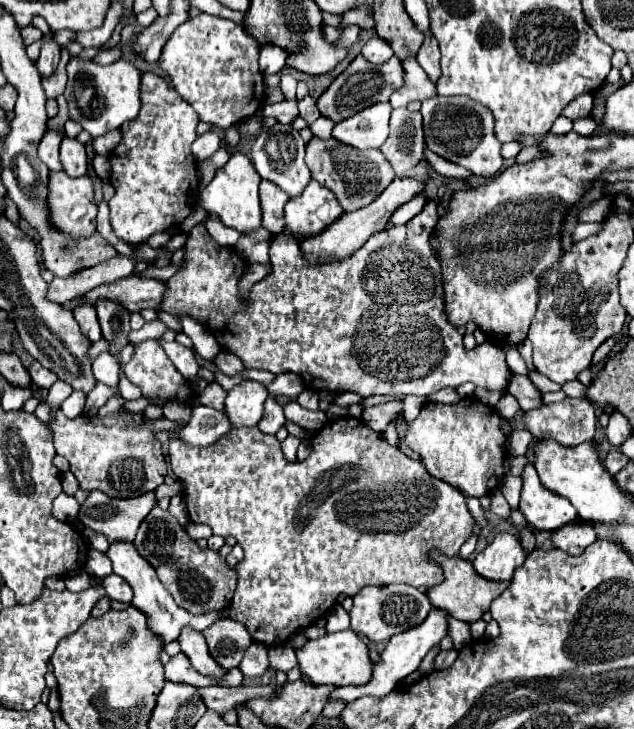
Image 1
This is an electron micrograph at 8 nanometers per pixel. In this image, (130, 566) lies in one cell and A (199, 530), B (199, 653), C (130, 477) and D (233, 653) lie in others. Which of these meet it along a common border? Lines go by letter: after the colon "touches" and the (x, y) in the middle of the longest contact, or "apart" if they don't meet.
A: apart
B: touches (190, 626)
C: apart
D: touches (211, 624)

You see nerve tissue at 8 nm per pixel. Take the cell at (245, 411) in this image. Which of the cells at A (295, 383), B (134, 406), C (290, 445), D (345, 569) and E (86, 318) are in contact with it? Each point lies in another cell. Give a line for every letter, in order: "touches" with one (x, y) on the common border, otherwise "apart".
A: touches (266, 390)
B: apart
C: apart
D: touches (245, 427)
E: apart

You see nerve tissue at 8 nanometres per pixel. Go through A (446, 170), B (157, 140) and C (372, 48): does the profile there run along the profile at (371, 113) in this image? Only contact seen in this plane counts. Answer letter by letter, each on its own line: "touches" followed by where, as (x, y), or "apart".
A: apart
B: apart
C: apart

